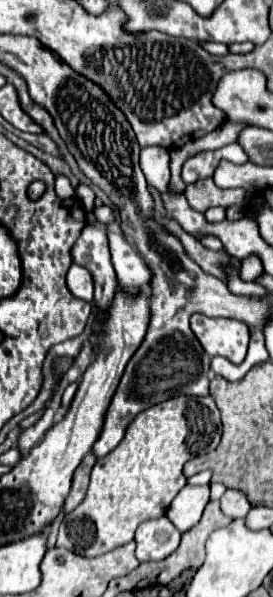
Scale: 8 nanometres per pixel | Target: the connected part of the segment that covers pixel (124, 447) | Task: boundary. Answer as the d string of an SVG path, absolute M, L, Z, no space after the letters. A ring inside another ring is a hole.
M180 395L142 411L128 425L120 445L112 453L96 461L90 475L90 487L86 499L66 515L66 525L60 525L56 547L66 547L84 557L98 557L132 541L136 527L146 519L162 517L170 507L172 499L178 495L178 491L186 485L186 477L182 473L184 463L200 455L202 451L214 451L220 443L220 437L222 437L220 411L212 397Z

